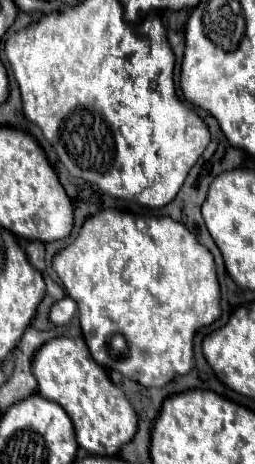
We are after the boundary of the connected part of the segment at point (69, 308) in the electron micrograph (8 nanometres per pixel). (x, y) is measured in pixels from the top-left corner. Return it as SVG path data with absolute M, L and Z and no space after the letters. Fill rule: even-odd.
M68 295L60 301L56 301L48 313L48 319L56 325L56 327L64 327L64 325L70 325L76 317L76 311L78 311L78 305L74 305L74 299L70 299Z

